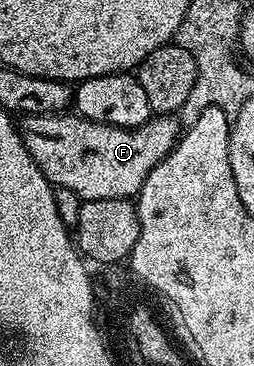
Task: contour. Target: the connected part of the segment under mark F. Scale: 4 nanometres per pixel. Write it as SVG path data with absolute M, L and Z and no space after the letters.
M77 114L21 117L18 133L40 170L59 187L75 191L82 202L124 200L137 197L148 174L177 144L179 121L168 114L154 114L139 128L117 128L86 120Z

